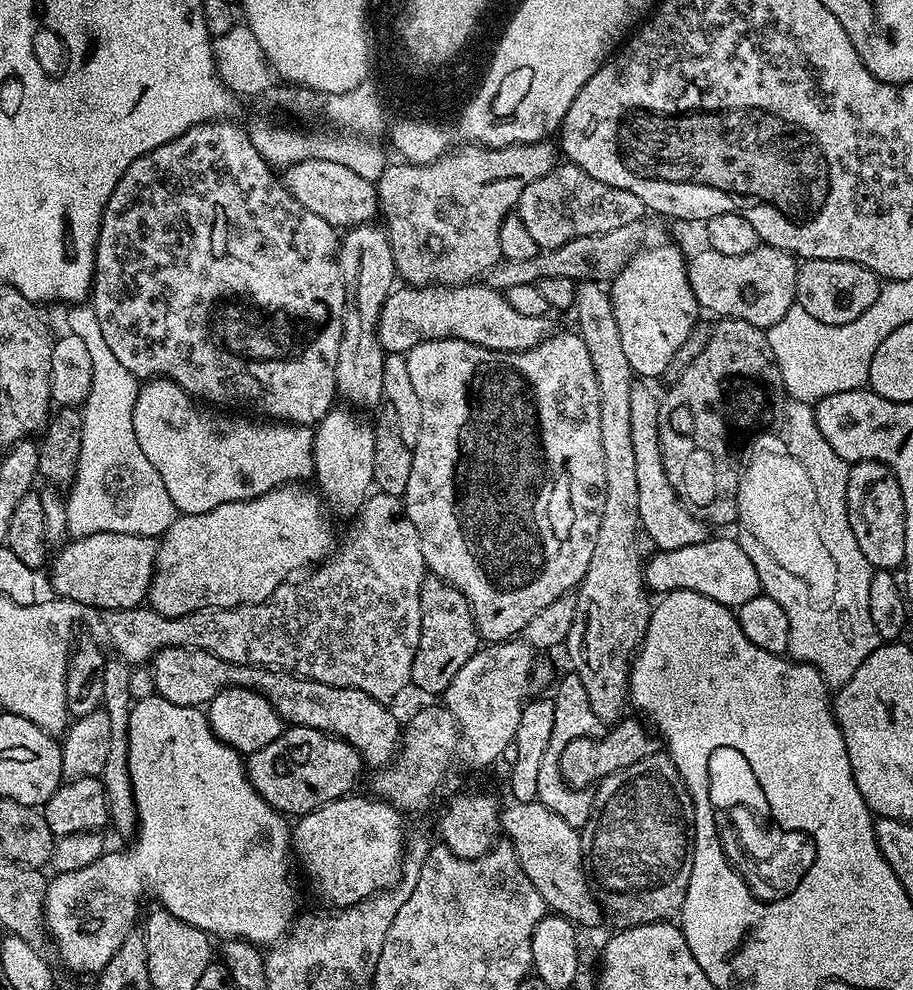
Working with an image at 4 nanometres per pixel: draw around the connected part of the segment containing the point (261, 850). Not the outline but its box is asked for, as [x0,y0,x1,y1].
[44,700,296,974]

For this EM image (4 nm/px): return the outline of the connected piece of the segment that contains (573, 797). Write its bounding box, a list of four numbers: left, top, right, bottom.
[538,671,602,830]

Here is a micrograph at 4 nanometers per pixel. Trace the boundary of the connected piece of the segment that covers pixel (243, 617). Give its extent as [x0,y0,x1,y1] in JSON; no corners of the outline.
[104,491,426,702]

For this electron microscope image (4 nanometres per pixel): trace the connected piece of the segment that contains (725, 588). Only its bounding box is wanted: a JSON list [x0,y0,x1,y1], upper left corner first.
[644,538,762,610]

